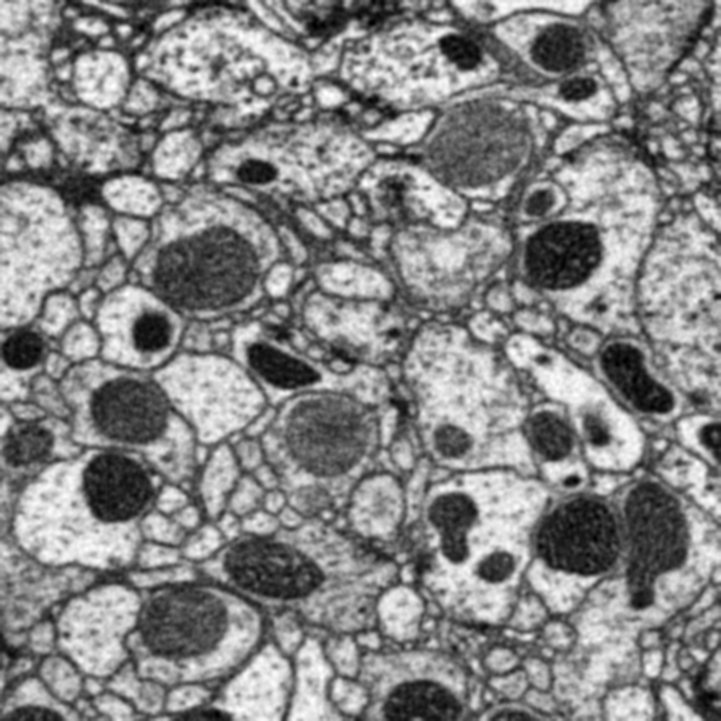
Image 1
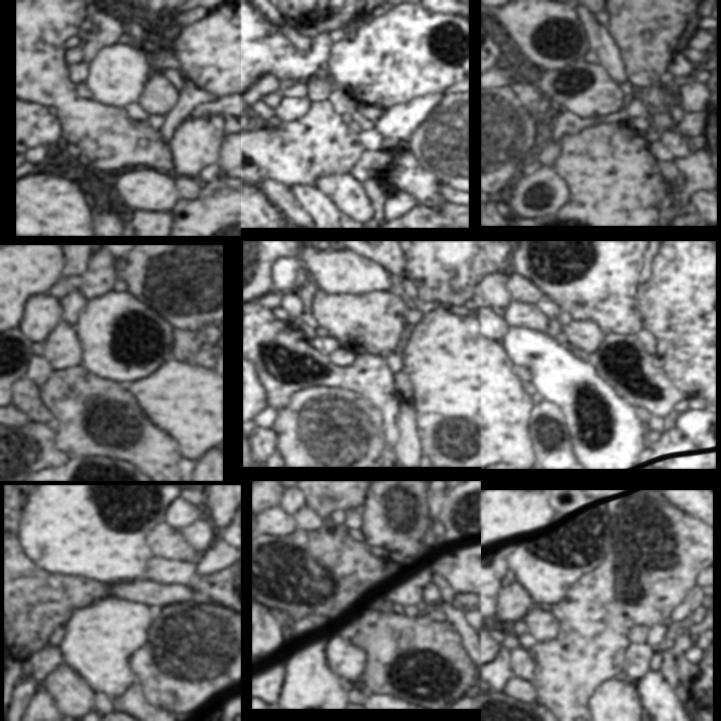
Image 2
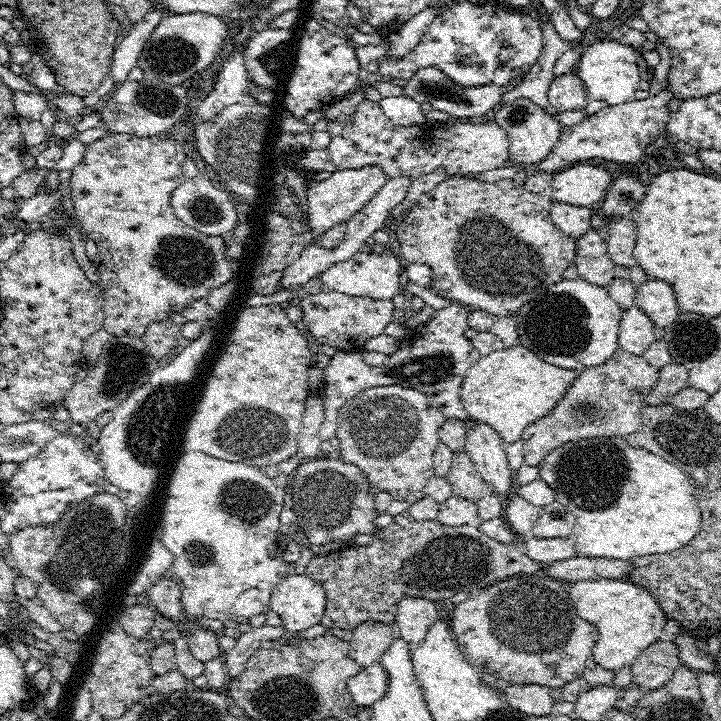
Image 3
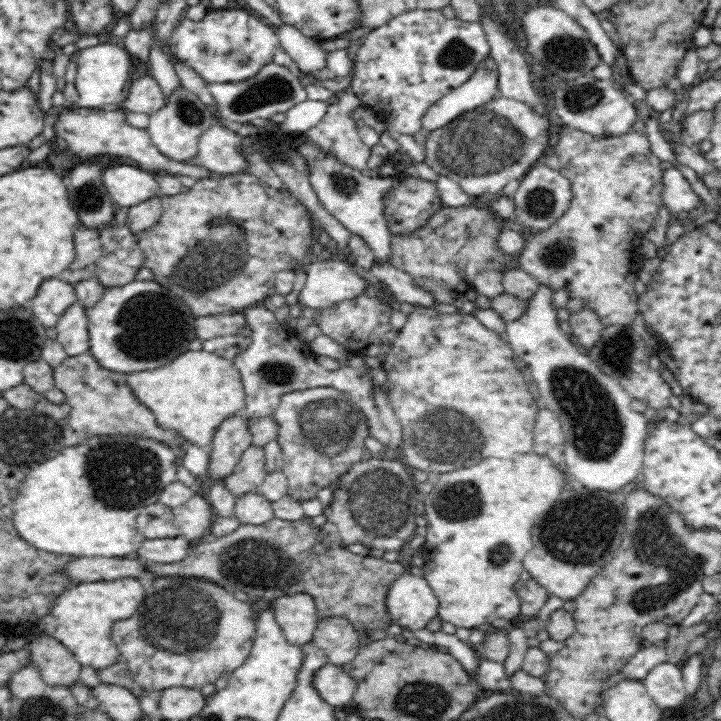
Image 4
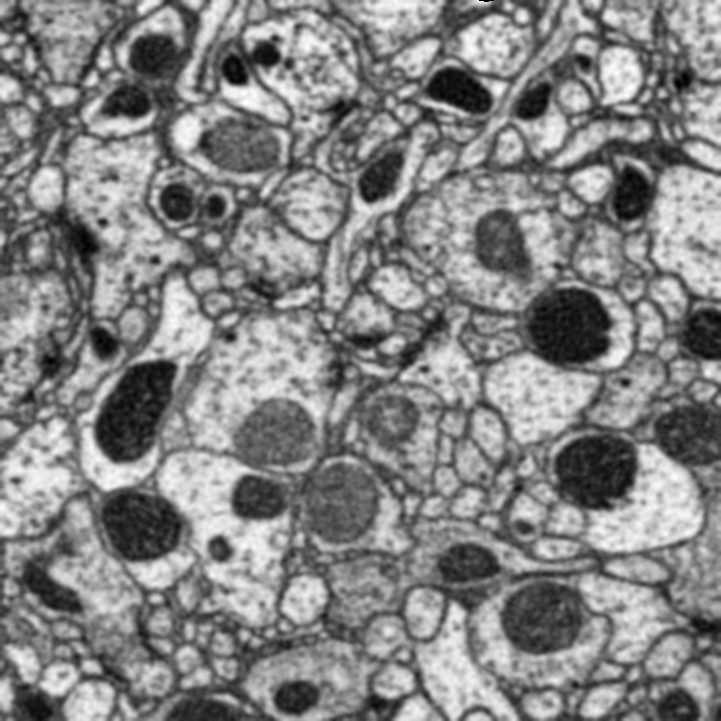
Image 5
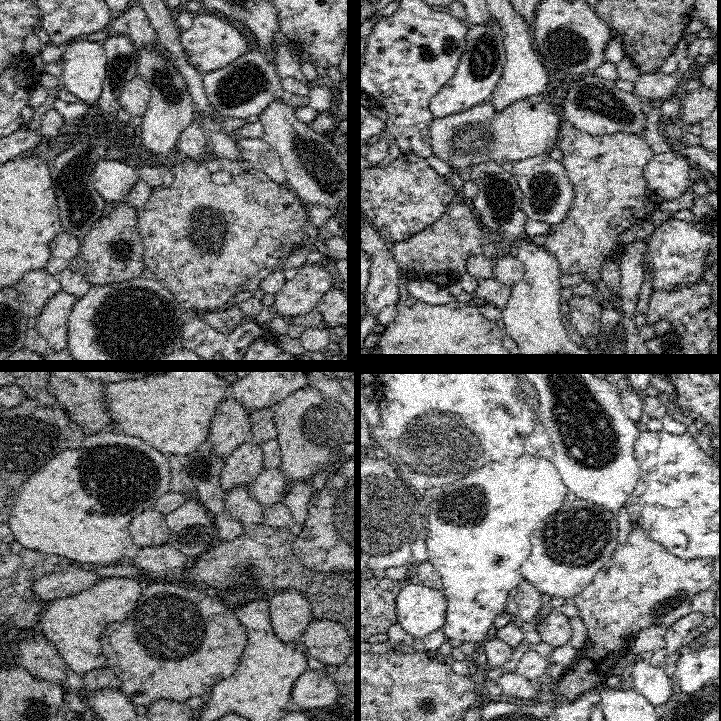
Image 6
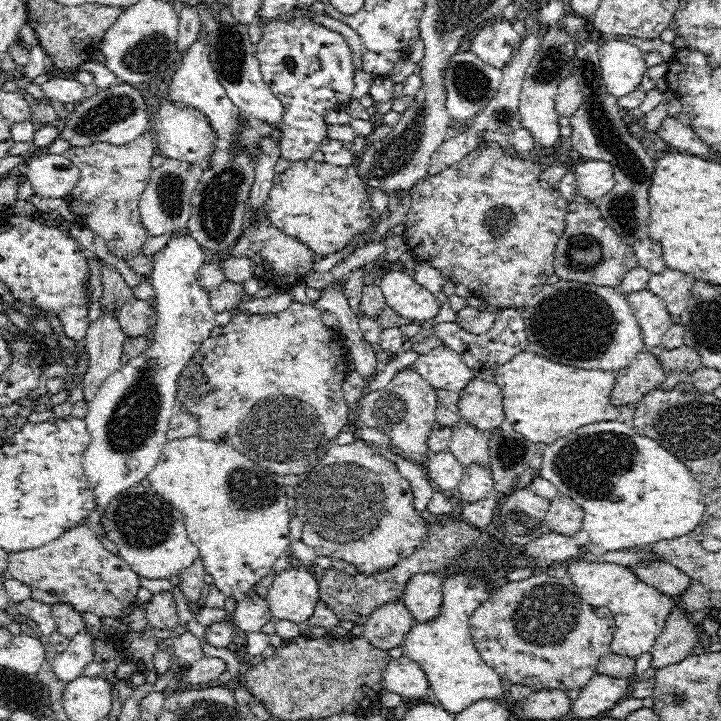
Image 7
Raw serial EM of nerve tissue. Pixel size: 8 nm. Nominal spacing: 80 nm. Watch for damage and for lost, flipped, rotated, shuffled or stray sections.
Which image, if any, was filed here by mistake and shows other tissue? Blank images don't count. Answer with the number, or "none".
none

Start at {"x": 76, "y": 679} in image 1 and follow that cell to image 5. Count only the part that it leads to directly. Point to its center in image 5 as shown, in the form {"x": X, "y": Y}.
{"x": 663, "y": 661}

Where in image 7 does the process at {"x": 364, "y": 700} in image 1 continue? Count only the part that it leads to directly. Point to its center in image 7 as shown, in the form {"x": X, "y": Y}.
{"x": 402, "y": 677}

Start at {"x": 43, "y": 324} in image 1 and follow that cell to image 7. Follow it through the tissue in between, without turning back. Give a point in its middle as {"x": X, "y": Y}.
{"x": 672, "y": 287}

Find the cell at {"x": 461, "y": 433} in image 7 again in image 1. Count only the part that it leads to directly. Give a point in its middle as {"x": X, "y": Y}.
{"x": 248, "y": 496}

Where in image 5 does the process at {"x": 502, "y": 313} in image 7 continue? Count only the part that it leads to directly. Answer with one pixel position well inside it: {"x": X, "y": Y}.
{"x": 484, "y": 349}

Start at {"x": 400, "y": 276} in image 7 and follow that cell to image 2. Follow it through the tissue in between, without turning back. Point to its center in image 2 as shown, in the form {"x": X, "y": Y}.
{"x": 337, "y": 271}

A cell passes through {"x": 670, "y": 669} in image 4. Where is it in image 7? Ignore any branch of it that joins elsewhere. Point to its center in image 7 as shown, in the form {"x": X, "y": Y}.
{"x": 78, "y": 653}

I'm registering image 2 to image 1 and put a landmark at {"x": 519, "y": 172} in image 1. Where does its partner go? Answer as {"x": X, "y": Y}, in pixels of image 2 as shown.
{"x": 518, "y": 163}

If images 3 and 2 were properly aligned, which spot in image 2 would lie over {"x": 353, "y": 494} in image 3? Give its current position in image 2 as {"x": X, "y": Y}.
{"x": 376, "y": 502}

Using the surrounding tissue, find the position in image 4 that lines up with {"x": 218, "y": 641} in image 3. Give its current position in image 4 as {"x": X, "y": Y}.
{"x": 484, "y": 646}

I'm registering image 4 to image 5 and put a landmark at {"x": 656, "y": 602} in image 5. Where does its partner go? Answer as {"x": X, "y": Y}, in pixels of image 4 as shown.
{"x": 64, "y": 602}

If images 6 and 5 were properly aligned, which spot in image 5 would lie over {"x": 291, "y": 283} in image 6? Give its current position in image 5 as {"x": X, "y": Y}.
{"x": 415, "y": 284}

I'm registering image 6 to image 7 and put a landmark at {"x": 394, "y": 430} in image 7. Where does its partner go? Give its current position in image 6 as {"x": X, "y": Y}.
{"x": 319, "y": 441}

